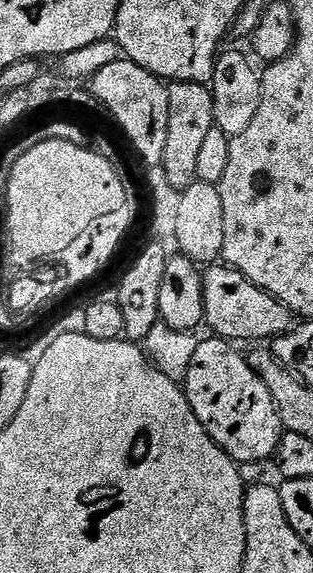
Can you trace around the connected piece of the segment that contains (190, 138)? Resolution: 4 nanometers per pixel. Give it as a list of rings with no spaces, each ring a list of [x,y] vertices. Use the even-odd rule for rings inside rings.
[[[174,81],[169,85],[169,130],[167,131],[167,151],[163,151],[159,169],[165,175],[171,187],[175,190],[183,190],[191,187],[197,180],[197,166],[199,150],[206,139],[207,134],[215,128],[213,120],[213,97],[208,84],[199,81]]]

